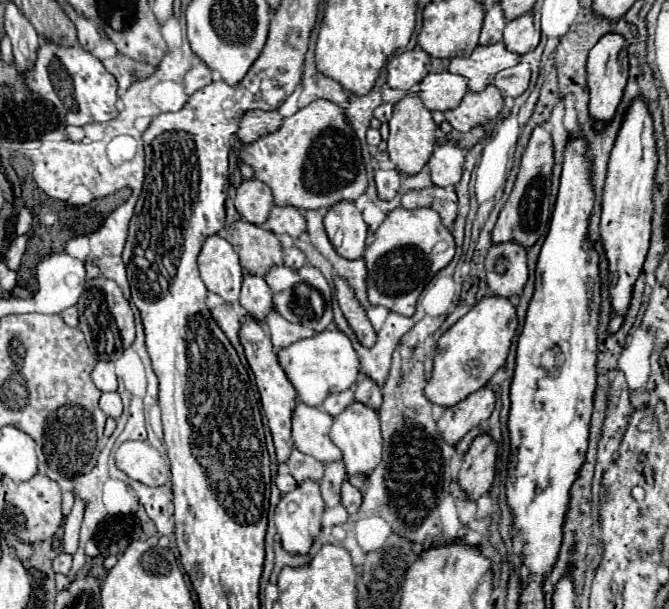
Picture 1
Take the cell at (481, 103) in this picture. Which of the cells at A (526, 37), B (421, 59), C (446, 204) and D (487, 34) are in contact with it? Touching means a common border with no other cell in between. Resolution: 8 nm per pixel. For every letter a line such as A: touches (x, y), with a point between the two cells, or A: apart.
A: apart
B: apart
C: apart
D: apart

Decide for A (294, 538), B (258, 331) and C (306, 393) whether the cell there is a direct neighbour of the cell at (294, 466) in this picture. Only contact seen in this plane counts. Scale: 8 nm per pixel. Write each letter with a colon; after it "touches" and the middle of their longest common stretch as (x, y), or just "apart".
A: touches (308, 478)
B: touches (289, 454)
C: apart

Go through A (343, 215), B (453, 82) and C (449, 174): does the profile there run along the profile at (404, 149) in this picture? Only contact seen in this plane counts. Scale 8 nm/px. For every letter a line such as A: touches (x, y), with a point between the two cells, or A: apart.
A: apart
B: touches (423, 101)
C: touches (431, 153)

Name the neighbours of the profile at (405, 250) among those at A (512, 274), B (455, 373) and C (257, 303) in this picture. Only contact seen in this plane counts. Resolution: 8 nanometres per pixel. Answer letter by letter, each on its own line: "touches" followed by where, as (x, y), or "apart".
A: apart
B: apart
C: apart

